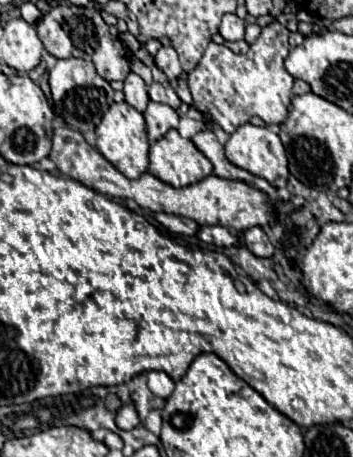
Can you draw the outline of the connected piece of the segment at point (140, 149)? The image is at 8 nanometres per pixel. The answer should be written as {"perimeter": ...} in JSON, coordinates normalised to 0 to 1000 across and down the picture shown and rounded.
{"perimeter":[[[357,221],[317,225],[283,274],[272,278],[272,322],[278,330],[363,392],[385,392],[419,374],[419,300],[408,252],[368,234]]]}

